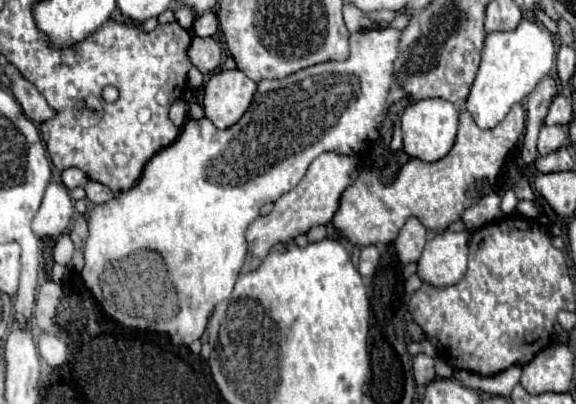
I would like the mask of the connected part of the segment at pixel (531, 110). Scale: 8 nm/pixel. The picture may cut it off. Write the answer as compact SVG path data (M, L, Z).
M546 76L536 88L534 92L526 98L526 136L524 136L524 146L522 146L522 166L528 168L534 164L534 160L538 158L538 132L544 126L546 114L548 114L548 106L552 102L552 98L556 96L556 82L554 78Z

